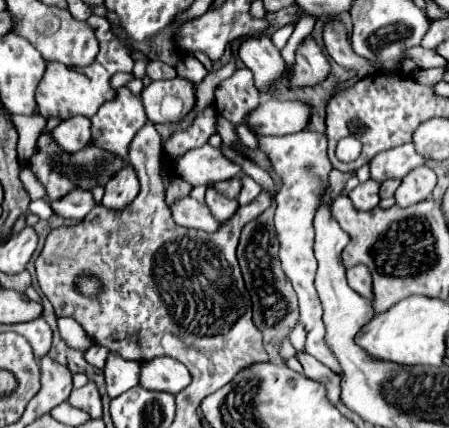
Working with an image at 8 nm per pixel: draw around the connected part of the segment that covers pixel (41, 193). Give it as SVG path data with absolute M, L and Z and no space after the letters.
M24 166L24 168L20 170L20 180L22 180L22 184L24 184L24 188L26 188L26 192L30 194L32 200L38 200L38 198L48 200L46 188L40 184L40 180L34 176L34 172L32 172L28 166Z

